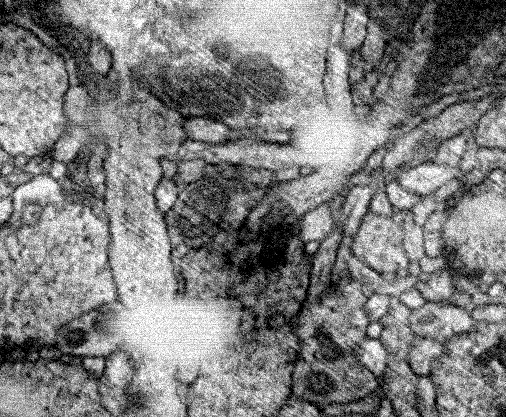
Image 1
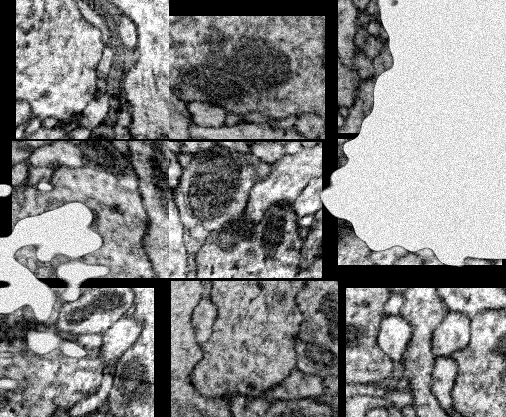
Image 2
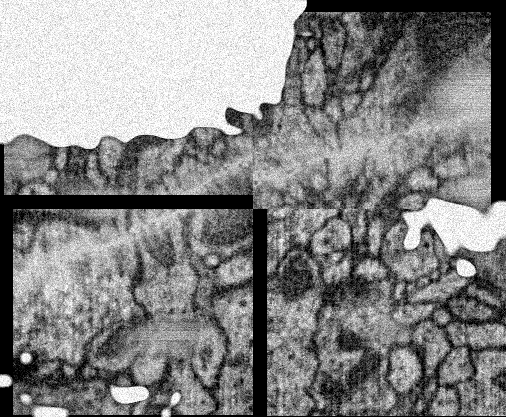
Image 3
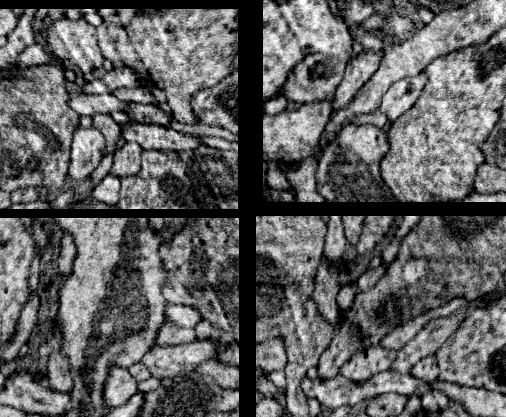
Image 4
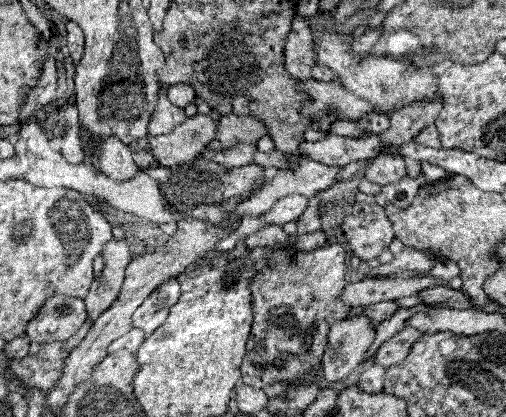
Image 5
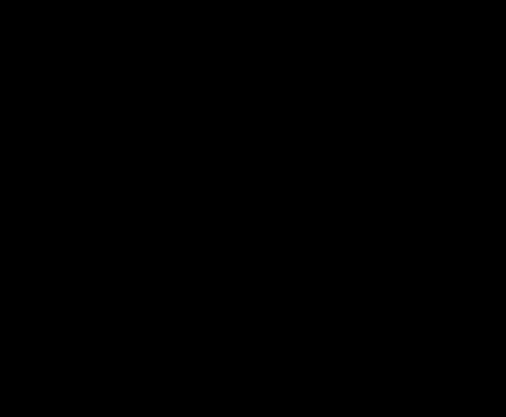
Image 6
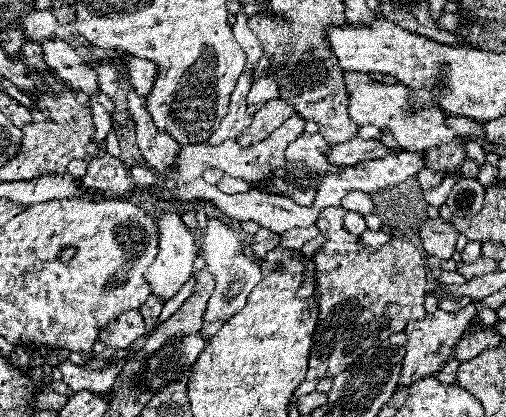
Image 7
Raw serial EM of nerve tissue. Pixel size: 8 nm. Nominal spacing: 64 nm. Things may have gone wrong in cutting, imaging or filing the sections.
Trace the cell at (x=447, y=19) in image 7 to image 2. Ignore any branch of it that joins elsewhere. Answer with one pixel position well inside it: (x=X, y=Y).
(x=373, y=46)

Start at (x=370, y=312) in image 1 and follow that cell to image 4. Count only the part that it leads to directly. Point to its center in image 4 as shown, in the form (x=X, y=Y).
(x=86, y=105)

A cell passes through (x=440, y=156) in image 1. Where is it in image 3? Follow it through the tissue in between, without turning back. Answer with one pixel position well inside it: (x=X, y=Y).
(x=454, y=168)

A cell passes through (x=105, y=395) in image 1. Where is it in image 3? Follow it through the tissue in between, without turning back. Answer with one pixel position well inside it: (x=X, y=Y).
(x=151, y=366)

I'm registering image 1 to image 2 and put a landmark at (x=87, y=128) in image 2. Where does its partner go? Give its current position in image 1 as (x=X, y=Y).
(x=61, y=163)

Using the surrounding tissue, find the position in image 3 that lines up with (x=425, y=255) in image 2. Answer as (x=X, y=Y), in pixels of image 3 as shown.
(x=436, y=319)

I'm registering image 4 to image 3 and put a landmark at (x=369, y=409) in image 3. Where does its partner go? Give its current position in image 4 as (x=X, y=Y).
(x=42, y=189)

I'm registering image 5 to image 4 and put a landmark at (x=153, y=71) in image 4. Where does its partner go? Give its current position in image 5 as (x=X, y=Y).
(x=447, y=253)

